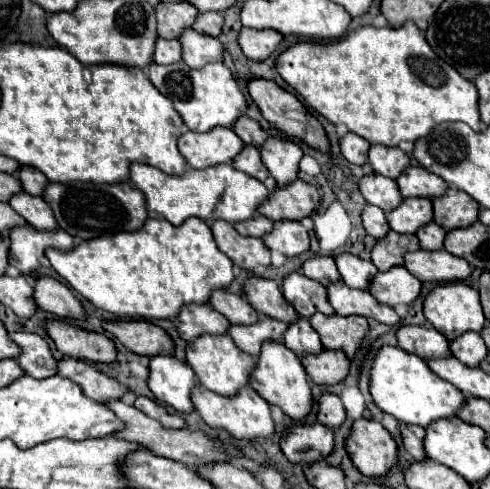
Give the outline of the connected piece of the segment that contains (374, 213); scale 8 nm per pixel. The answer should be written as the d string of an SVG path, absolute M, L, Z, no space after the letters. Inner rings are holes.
M367 204L361 212L361 220L363 220L363 228L367 230L369 236L373 238L383 238L389 232L389 224L385 220L385 212Z

